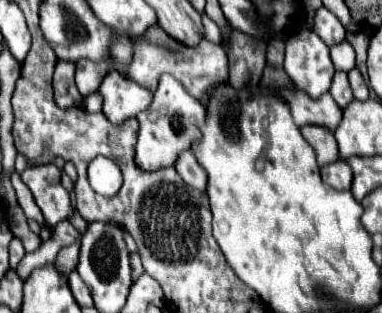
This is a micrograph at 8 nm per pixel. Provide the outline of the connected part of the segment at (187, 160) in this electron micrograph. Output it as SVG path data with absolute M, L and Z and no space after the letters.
M184 151L180 155L180 159L176 161L176 171L178 175L194 189L198 191L206 191L206 171L202 169L202 165L194 159L192 151Z

